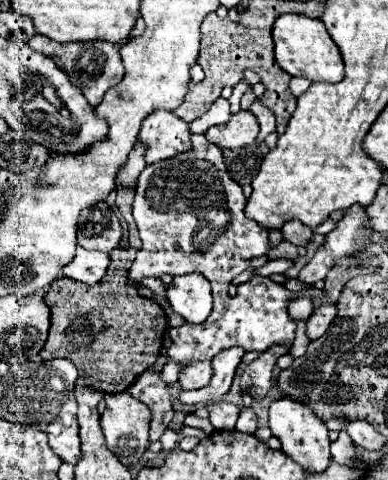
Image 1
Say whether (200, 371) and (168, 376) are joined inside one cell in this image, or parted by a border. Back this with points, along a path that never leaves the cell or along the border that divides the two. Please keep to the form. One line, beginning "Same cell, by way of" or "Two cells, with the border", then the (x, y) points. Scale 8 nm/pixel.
Two cells, with the border (177, 386), (179, 372), (181, 372), (181, 370), (186, 366), (186, 363)

